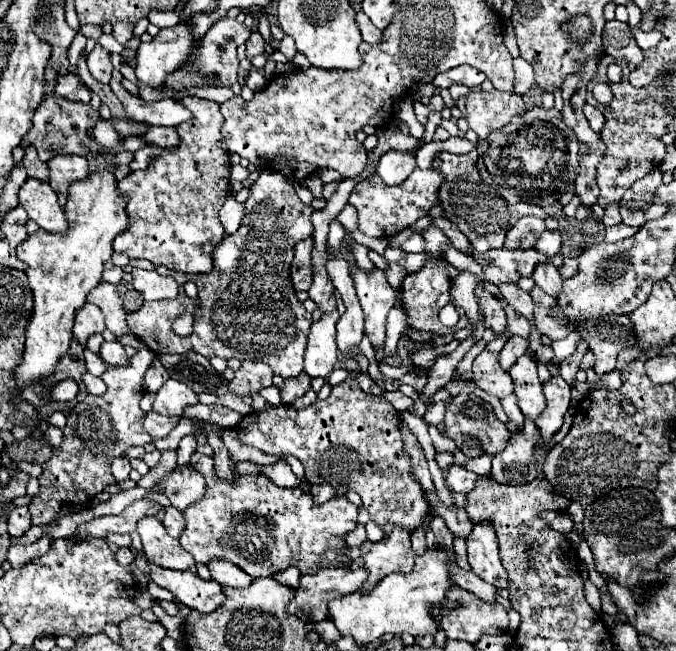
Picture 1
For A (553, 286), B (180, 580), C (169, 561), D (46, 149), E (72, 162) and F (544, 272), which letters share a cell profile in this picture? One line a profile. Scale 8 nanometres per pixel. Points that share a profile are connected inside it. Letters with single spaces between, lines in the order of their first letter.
A F
B
C
D
E

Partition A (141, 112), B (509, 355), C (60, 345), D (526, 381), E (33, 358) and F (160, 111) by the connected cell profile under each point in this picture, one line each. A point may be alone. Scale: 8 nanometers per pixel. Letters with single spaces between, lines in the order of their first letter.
A F
B
C E
D

